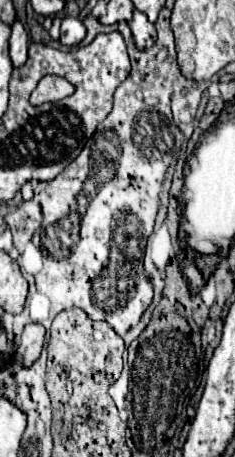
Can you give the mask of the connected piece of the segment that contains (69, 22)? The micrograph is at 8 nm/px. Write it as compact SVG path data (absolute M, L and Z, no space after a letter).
M65 17L61 23L61 43L67 47L75 47L85 39L85 25L77 17Z

